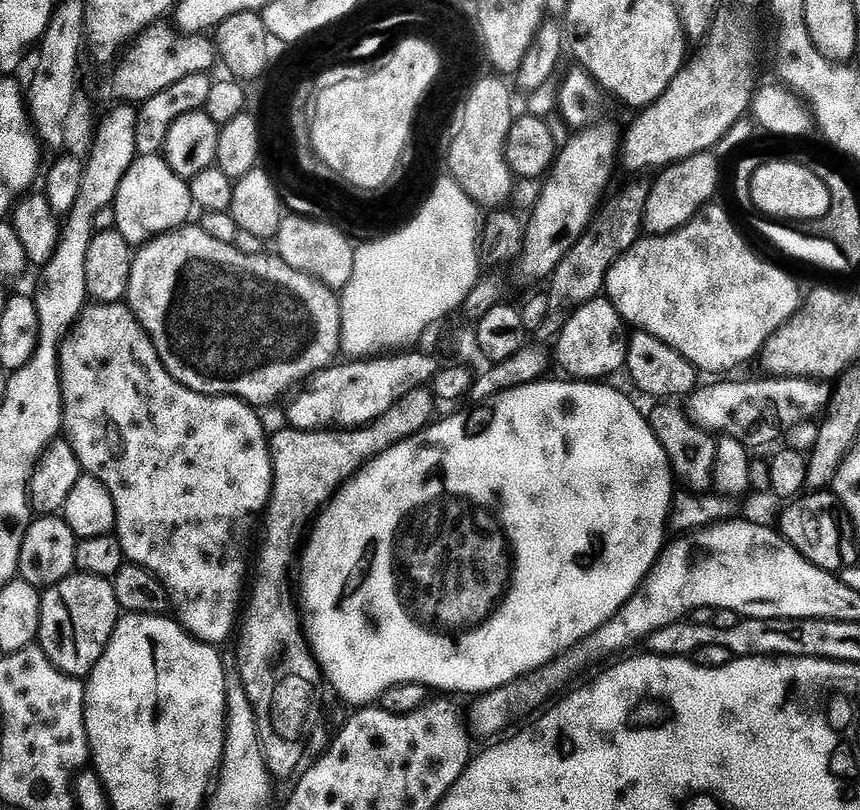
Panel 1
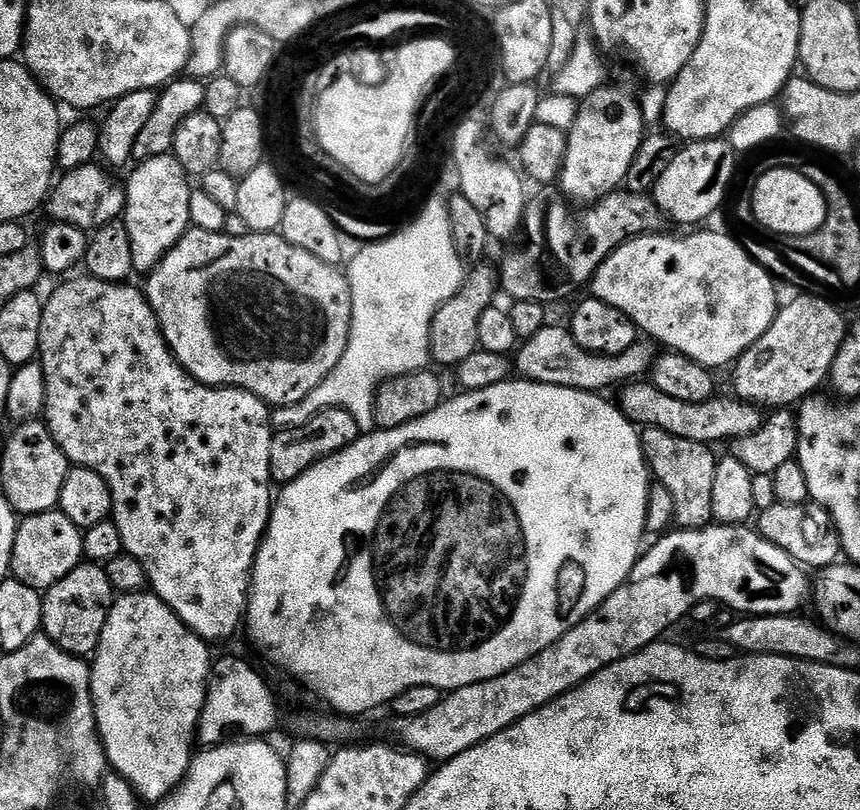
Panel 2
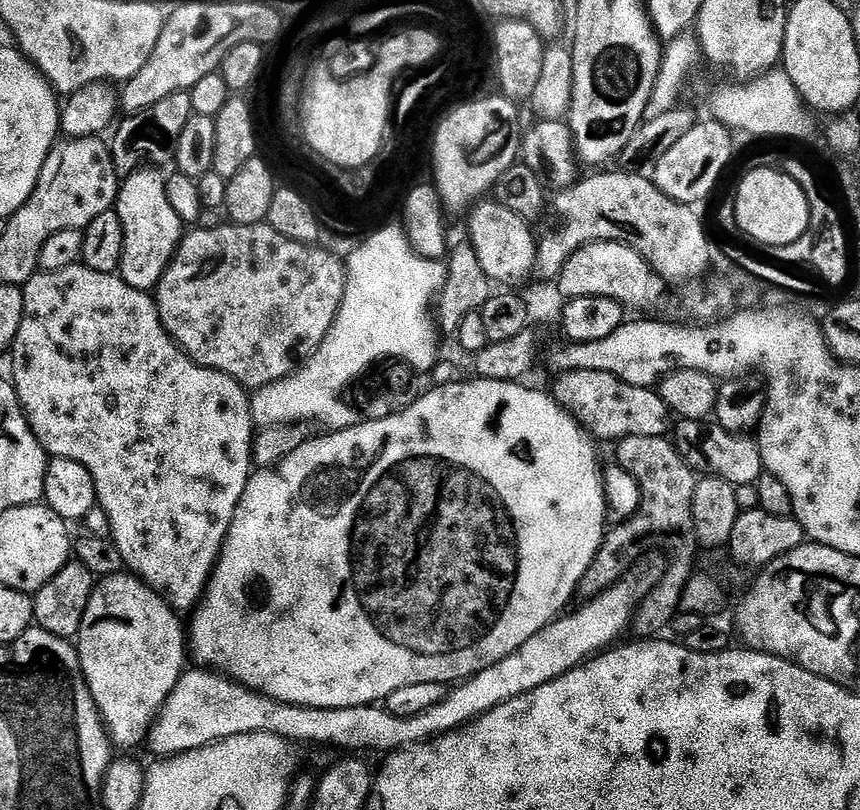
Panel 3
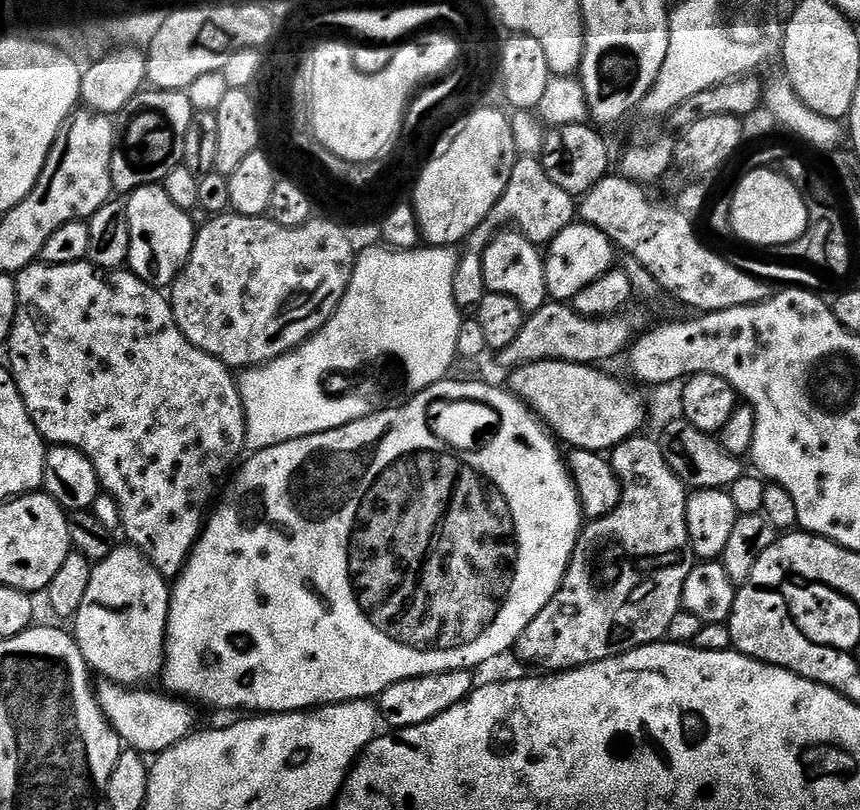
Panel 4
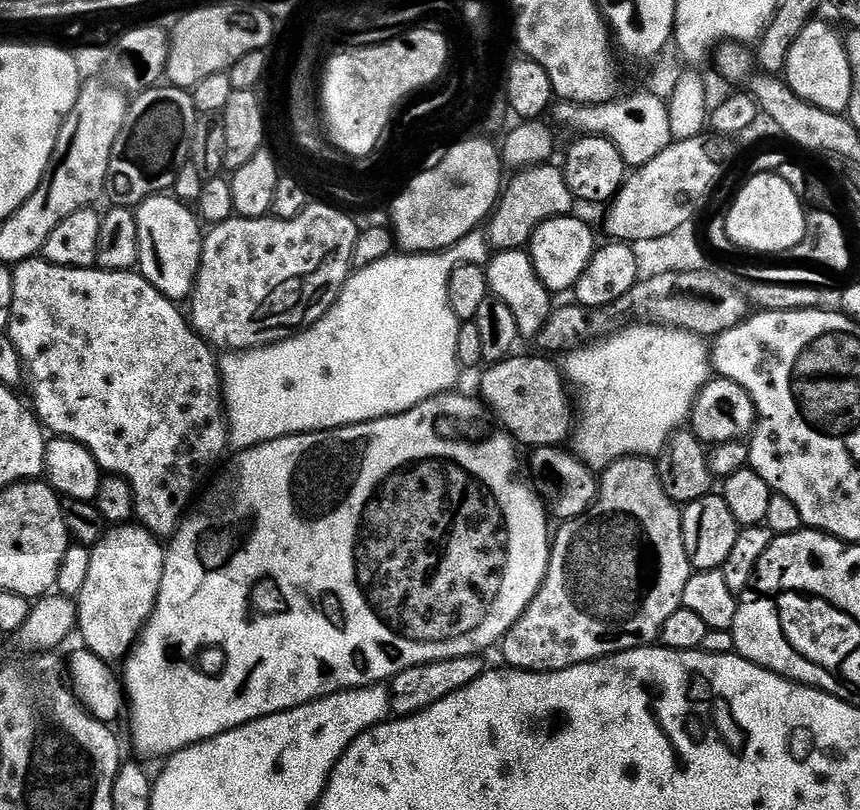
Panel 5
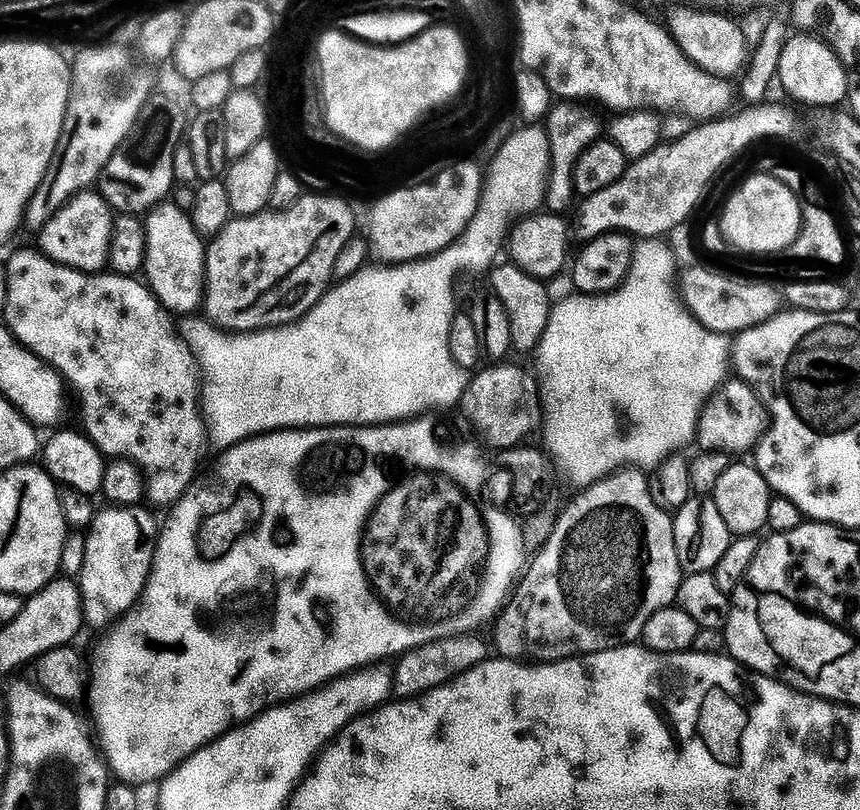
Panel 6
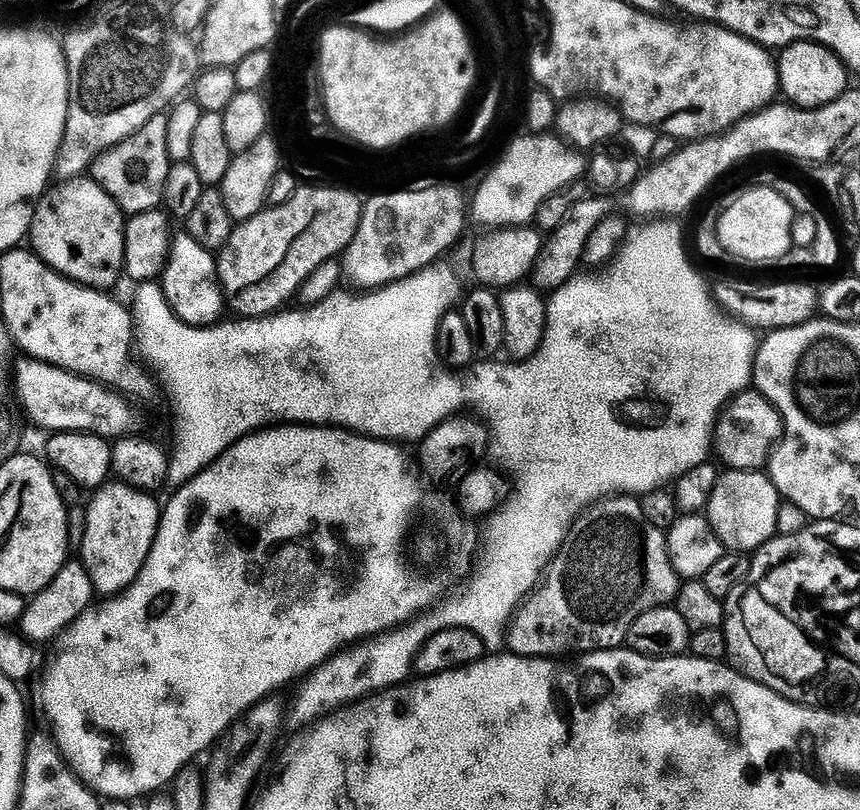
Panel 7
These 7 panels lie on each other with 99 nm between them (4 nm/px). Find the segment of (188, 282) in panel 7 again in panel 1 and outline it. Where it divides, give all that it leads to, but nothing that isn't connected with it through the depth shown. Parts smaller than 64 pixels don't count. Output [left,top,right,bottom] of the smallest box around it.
[112,154,195,248]

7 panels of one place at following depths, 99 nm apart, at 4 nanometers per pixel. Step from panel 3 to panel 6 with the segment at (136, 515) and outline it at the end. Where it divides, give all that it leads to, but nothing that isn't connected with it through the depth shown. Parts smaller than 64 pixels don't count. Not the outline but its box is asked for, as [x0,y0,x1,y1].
[3,248,208,505]

